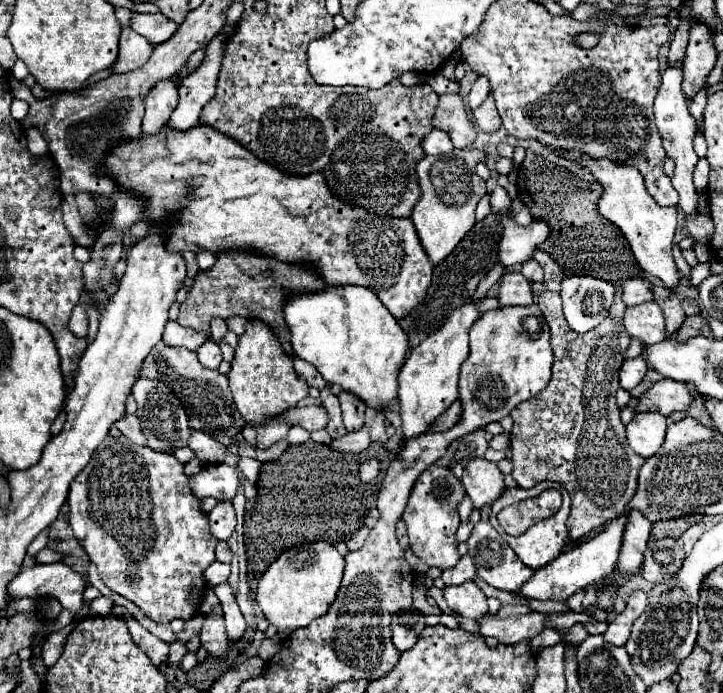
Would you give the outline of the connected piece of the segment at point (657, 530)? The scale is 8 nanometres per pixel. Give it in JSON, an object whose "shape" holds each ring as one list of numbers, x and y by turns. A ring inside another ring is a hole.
{"shape":[[689,515,689,517,677,517,677,519,669,519,669,521,659,521,653,525,651,529,651,537,659,539,659,537,679,537,683,531,687,531,693,523,697,523,701,519,701,515]]}

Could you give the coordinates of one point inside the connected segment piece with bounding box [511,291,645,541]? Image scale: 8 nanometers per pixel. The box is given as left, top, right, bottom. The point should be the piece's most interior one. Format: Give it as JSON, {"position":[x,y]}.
{"position":[571,430]}

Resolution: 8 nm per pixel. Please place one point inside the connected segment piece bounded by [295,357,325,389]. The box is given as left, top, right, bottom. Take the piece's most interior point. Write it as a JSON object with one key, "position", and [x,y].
{"position":[308,372]}

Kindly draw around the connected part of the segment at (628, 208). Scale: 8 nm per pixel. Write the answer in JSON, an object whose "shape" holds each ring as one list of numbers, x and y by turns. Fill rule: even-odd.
{"shape":[[547,147,547,149,551,149,555,155,559,155,563,159,577,163,579,167,583,167,597,179,597,183,603,187,603,195,597,203,599,213,607,221,611,221,613,225,617,225,621,229,639,267,645,269,645,273,659,277,669,289,675,287,679,283,679,279,677,279,679,271,673,261,671,247,673,247,673,235,675,235,675,227,677,227,677,207,657,205,653,201,653,197,647,193,641,173,631,165,611,161,611,159,591,159,587,153,573,151,573,149,555,149,555,147]]}

